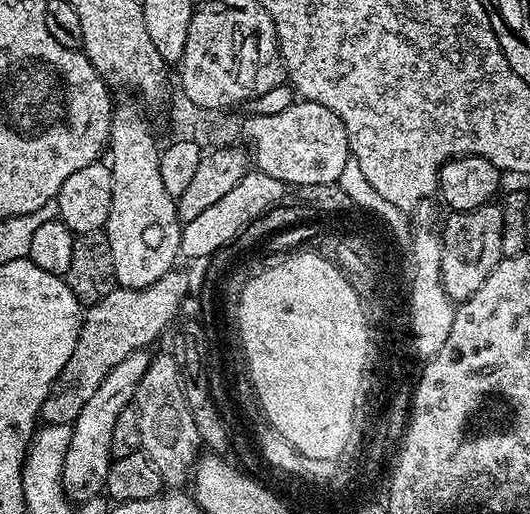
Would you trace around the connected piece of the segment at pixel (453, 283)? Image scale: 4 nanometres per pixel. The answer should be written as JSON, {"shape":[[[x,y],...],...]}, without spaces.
{"shape":[[[499,202],[483,203],[478,209],[451,212],[442,226],[442,285],[451,297],[453,304],[459,305],[474,297],[478,289],[482,289],[482,281],[490,277],[490,273],[506,252],[502,245],[502,225],[506,214],[505,208],[499,207]]]}

